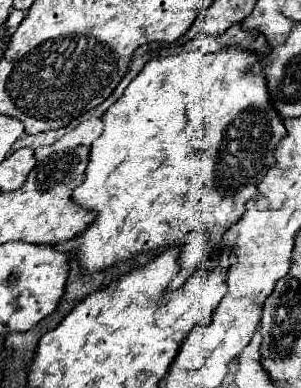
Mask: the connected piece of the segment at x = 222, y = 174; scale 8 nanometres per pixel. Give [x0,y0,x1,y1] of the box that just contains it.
[71,46,285,290]

